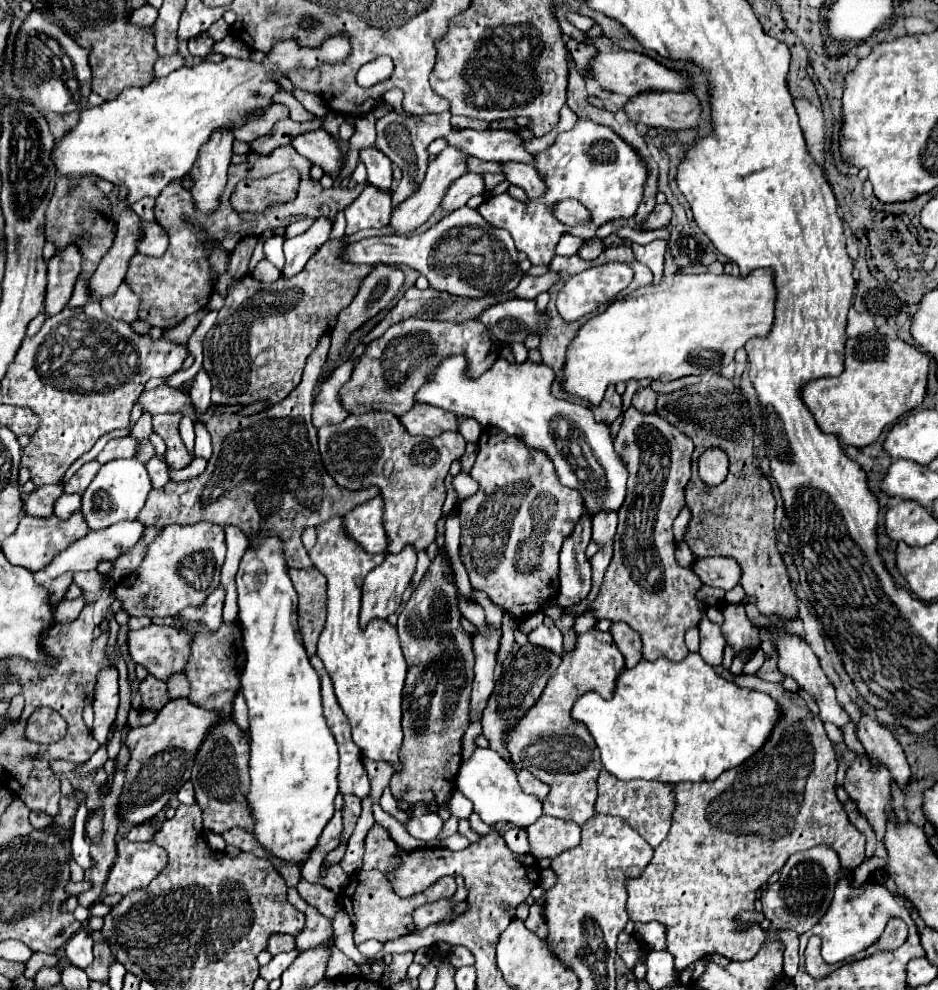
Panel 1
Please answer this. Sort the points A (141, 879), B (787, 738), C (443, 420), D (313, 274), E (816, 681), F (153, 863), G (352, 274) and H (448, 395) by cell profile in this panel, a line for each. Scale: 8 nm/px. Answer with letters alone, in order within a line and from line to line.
A F
B
C
D G
E
H

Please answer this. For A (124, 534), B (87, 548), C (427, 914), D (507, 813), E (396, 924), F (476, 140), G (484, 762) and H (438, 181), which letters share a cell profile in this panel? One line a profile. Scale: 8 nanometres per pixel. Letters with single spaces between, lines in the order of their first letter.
A B
C
D G
E
F
H

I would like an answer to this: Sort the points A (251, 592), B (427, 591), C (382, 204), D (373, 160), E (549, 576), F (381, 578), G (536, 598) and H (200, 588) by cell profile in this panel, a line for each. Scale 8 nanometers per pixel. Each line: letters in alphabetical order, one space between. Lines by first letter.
A
B
C
D
E G
F
H

